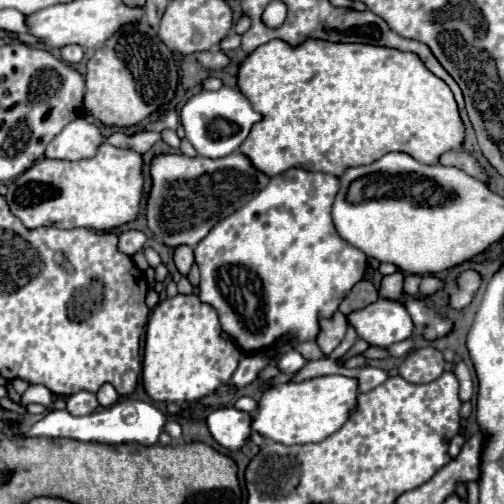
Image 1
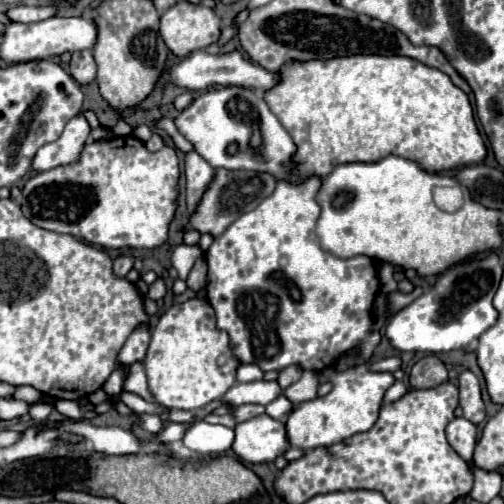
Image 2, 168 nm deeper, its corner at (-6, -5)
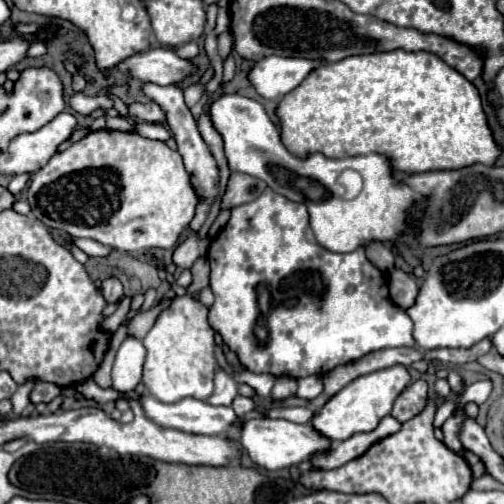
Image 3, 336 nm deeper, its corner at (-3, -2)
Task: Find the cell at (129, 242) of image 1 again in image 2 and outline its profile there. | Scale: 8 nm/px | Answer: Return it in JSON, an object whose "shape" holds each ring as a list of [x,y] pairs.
{"shape":[[[126,254],[126,256],[118,256],[116,260],[114,260],[114,274],[118,274],[118,276],[126,276],[128,274],[128,270],[134,266],[134,256],[130,256],[130,254]]]}

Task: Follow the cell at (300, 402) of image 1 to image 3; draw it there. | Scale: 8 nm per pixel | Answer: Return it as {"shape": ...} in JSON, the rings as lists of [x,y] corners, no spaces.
{"shape":[[[393,365],[387,369],[361,375],[355,381],[351,381],[347,387],[343,387],[331,401],[327,401],[325,407],[313,417],[311,425],[333,441],[345,441],[355,433],[373,431],[379,425],[379,421],[391,413],[395,399],[409,385],[409,381],[411,375],[405,365]]]}

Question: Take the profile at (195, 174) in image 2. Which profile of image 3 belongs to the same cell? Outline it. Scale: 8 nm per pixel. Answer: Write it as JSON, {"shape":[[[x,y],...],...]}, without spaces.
{"shape":[[[143,83],[141,93],[143,93],[145,97],[149,97],[151,101],[155,101],[155,103],[163,109],[165,119],[167,119],[167,125],[171,127],[173,139],[177,141],[179,153],[181,153],[181,157],[183,157],[183,161],[185,161],[185,169],[191,173],[191,183],[193,183],[193,187],[195,187],[195,189],[199,191],[199,195],[201,195],[201,203],[199,203],[199,207],[197,207],[195,219],[191,221],[191,229],[193,229],[193,231],[199,231],[201,225],[203,225],[205,219],[207,219],[207,213],[209,213],[209,209],[211,209],[217,193],[219,193],[219,169],[217,169],[217,163],[215,163],[215,159],[213,159],[207,143],[205,143],[203,137],[199,135],[197,123],[195,123],[191,111],[187,109],[187,105],[185,105],[185,101],[183,101],[183,91],[181,91],[179,85],[161,87],[161,85],[155,85],[155,83]]]}

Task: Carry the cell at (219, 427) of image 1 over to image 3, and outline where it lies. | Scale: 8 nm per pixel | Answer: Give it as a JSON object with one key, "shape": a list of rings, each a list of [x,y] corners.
{"shape":[[[251,419],[243,427],[243,437],[239,443],[247,455],[265,469],[285,469],[303,461],[311,461],[317,453],[329,453],[333,445],[333,441],[315,431],[313,425],[299,425],[287,419]]]}

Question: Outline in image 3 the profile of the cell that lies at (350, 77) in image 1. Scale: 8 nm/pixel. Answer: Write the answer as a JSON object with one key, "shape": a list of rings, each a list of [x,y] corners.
{"shape":[[[395,49],[395,51],[387,51],[387,53],[355,55],[355,57],[347,57],[343,61],[337,61],[337,63],[321,65],[297,89],[293,89],[291,93],[287,93],[283,97],[283,101],[279,103],[277,115],[281,117],[281,141],[297,157],[309,157],[311,153],[323,153],[325,157],[339,159],[339,157],[379,153],[379,155],[389,159],[391,169],[395,169],[395,171],[401,171],[401,173],[427,173],[427,171],[463,169],[463,167],[469,167],[469,165],[475,165],[475,163],[495,165],[497,157],[501,155],[501,147],[497,145],[497,141],[493,137],[493,131],[487,125],[487,115],[483,111],[483,103],[481,103],[481,95],[479,95],[477,87],[471,81],[467,81],[467,77],[463,77],[461,73],[455,73],[455,69],[451,69],[441,57],[435,57],[435,53],[427,53],[427,51],[407,53],[403,49]]]}

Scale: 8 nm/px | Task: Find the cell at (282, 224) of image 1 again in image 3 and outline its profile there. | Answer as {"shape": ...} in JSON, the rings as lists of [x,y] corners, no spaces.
{"shape":[[[267,187],[255,201],[233,207],[231,209],[231,219],[227,221],[223,231],[211,241],[209,251],[207,251],[207,259],[209,259],[209,265],[211,265],[211,289],[213,289],[213,295],[215,295],[215,303],[209,309],[209,325],[223,337],[223,341],[229,345],[229,349],[237,353],[239,361],[253,373],[269,373],[273,377],[301,379],[301,377],[309,377],[309,375],[325,375],[325,373],[333,371],[335,367],[357,361],[357,359],[361,359],[363,355],[367,355],[371,351],[379,351],[379,349],[387,349],[387,347],[415,347],[417,343],[413,339],[413,321],[411,321],[411,317],[407,315],[405,309],[397,307],[391,301],[387,275],[383,271],[379,271],[365,257],[365,249],[359,247],[359,249],[355,249],[351,253],[327,251],[317,241],[307,241],[307,237],[305,237],[307,229],[309,229],[307,207],[303,203],[289,201],[287,197],[275,193],[273,189]]]}

